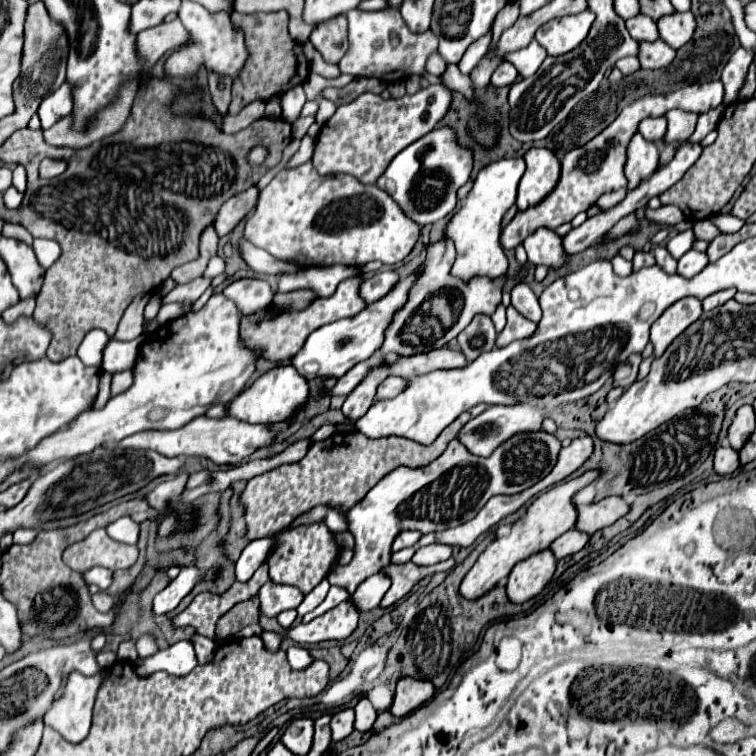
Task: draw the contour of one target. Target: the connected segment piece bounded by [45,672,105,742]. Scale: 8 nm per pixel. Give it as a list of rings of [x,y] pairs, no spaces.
[[[79,672],[67,678],[61,698],[53,702],[49,714],[45,714],[45,726],[57,730],[67,742],[81,742],[91,728],[91,714],[104,672],[95,676],[83,676]]]

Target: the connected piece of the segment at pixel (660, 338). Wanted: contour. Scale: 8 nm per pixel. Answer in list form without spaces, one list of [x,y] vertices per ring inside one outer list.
[[[683,298],[675,302],[675,306],[667,308],[651,326],[651,342],[655,346],[655,356],[663,354],[679,334],[683,334],[693,322],[701,318],[701,314],[703,306],[697,298]]]

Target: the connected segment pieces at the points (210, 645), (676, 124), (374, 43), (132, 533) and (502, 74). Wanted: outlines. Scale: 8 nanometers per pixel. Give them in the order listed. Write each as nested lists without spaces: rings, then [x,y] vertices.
[[[193,636],[191,642],[195,644],[195,652],[197,652],[197,660],[201,666],[209,664],[213,660],[213,654],[215,654],[215,642],[211,638],[203,638],[203,636]]]
[[[669,110],[667,112],[667,138],[665,142],[685,142],[693,132],[697,124],[697,116],[683,110]]]
[[[385,8],[379,12],[351,10],[349,20],[349,52],[339,62],[343,74],[353,74],[355,78],[379,78],[383,80],[391,72],[401,72],[405,78],[423,76],[427,72],[427,60],[437,52],[437,38],[431,30],[415,34],[407,28],[397,8]]]
[[[119,518],[117,522],[107,526],[107,534],[111,534],[111,538],[117,540],[117,542],[135,544],[137,534],[139,534],[139,524],[133,522],[131,518]]]
[[[501,62],[491,76],[491,84],[493,86],[511,86],[515,82],[515,78],[517,78],[515,66],[511,66],[507,62]]]

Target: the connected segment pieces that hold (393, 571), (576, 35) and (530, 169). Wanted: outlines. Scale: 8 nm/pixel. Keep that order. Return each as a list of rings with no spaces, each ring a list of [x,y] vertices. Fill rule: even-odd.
[[[449,558],[447,562],[439,562],[439,564],[429,566],[429,568],[415,566],[413,562],[407,562],[407,564],[401,564],[401,566],[395,566],[395,564],[387,566],[387,570],[383,570],[383,572],[389,574],[389,578],[391,578],[393,584],[391,584],[389,592],[383,596],[381,608],[389,608],[389,606],[397,604],[401,598],[405,598],[413,590],[413,586],[419,580],[423,580],[427,576],[433,576],[437,572],[451,572],[455,566],[457,566],[455,558]]]
[[[583,10],[575,16],[563,16],[559,20],[543,24],[537,30],[535,40],[539,40],[549,56],[561,56],[575,50],[587,38],[593,22],[595,14],[591,14],[589,10]]]
[[[531,148],[525,154],[525,162],[527,170],[521,178],[517,194],[519,210],[527,210],[545,200],[547,194],[551,194],[551,190],[557,186],[561,176],[559,158],[547,148]]]

